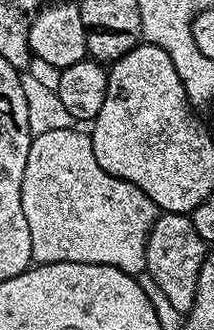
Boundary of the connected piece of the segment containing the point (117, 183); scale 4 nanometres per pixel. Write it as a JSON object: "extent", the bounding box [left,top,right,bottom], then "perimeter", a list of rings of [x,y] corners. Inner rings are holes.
{"extent":[21,128,159,276],"perimeter":[[[74,128],[72,130],[60,130],[59,132],[43,132],[34,137],[31,148],[27,152],[27,168],[23,168],[21,199],[23,200],[23,216],[27,216],[27,224],[31,231],[31,252],[33,253],[34,263],[74,262],[75,264],[99,264],[100,266],[114,266],[134,276],[144,275],[146,273],[145,249],[147,248],[147,240],[157,219],[159,209],[152,202],[151,197],[147,196],[135,184],[116,178],[99,166],[99,162],[95,158],[90,135],[85,130],[84,132],[81,130],[84,129]]]}

